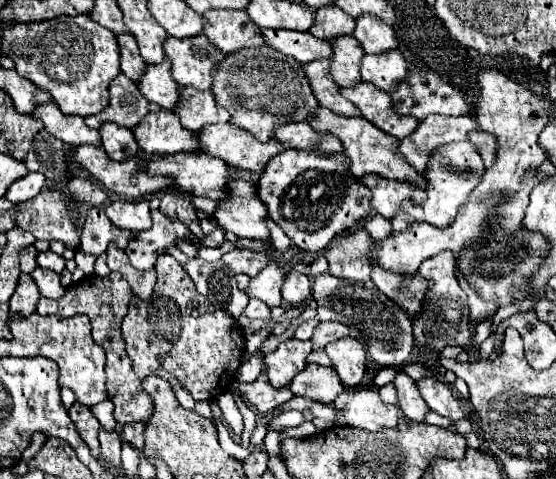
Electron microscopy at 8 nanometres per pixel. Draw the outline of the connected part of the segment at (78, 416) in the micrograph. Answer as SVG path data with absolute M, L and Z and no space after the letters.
M75 402L69 408L69 416L71 416L71 420L73 420L79 436L85 440L85 444L93 452L93 458L99 458L99 440L97 440L99 422L97 422L97 418L93 418L93 414L89 412L89 408L83 406L83 404L79 404L79 402Z

